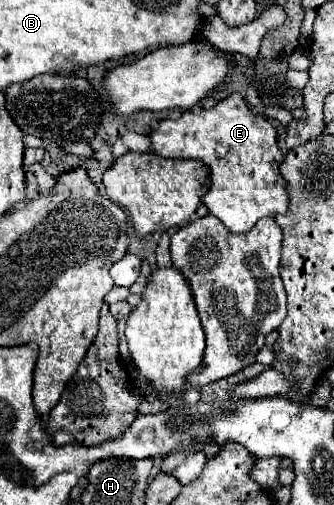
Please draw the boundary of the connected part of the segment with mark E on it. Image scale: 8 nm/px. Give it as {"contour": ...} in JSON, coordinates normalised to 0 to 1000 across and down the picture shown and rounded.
{"contour":[[[692,186],[674,198],[650,202],[626,218],[560,218],[536,238],[482,238],[476,253],[452,257],[452,305],[482,313],[572,313],[602,317],[632,345],[632,368],[620,384],[608,384],[602,400],[626,412],[638,428],[650,428],[692,459],[746,459],[769,436],[793,428],[853,424],[859,416],[859,376],[853,356],[835,345],[835,321],[847,317],[847,301],[829,289],[829,253],[775,226],[757,226],[728,198],[722,186]]]}

